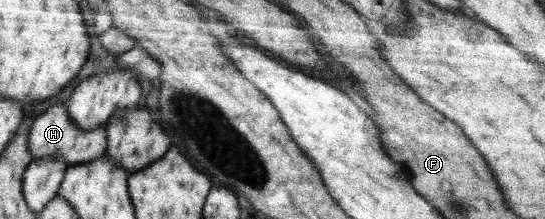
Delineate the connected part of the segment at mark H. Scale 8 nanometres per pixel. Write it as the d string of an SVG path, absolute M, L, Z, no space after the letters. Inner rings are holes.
M53 106L34 120L30 134L28 134L28 146L33 154L33 160L47 155L61 155L67 166L78 165L95 161L107 152L107 128L103 125L97 125L91 130L82 129L71 120L66 108Z

